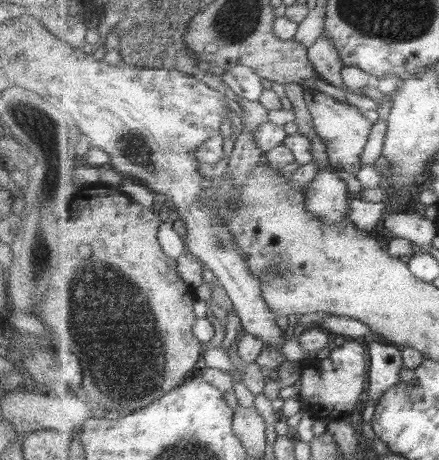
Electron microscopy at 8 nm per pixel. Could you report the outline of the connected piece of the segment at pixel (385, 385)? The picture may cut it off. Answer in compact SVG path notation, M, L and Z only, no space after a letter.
M373 341L370 347L370 398L377 406L381 398L393 388L401 384L406 361L403 351L396 344L386 345Z

